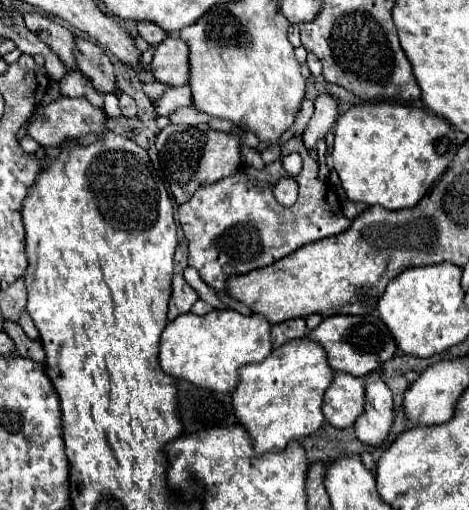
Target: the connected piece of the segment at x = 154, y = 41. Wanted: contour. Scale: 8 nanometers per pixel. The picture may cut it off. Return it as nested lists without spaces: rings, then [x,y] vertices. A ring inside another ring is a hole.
[[[137,22],[137,32],[139,32],[139,36],[145,40],[145,42],[149,42],[151,46],[157,46],[165,36],[167,36],[167,32],[163,32],[157,24],[153,24],[153,22]]]

